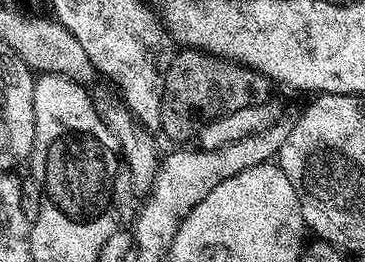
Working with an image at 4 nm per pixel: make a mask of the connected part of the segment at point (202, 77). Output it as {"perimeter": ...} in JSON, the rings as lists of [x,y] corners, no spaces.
{"perimeter":[[[181,47],[176,50],[171,59],[170,69],[165,73],[165,86],[163,87],[161,128],[162,134],[166,133],[173,143],[183,143],[181,127],[187,127],[185,134],[192,138],[209,121],[217,117],[223,117],[229,112],[240,111],[243,107],[257,103],[265,103],[270,100],[269,88],[271,82],[259,71],[249,69],[237,61],[229,61],[226,57],[220,57],[215,53],[209,53],[206,49],[190,49]]]}

